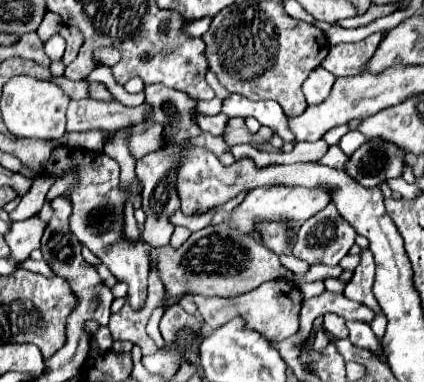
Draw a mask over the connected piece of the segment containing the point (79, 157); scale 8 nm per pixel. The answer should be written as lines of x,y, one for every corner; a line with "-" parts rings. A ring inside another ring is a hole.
62,148
58,152
52,152
52,156
44,162
40,174
54,174
58,178
56,186
48,192
48,200
56,198
60,192
70,190
70,198
74,206
70,216
70,230
76,234
76,238
84,246
88,246
102,260
102,264
108,266
108,270
120,282
128,284
126,300
130,306
136,310
142,308
147,298
150,256
148,256
146,244
128,244
122,238
122,226
124,226
122,210
124,210
126,196
118,188
118,182
120,182
118,162
108,158
102,152
90,152
84,148
76,148
76,150
-
72,166
80,168
80,176
76,184
72,184
72,178
70,178

